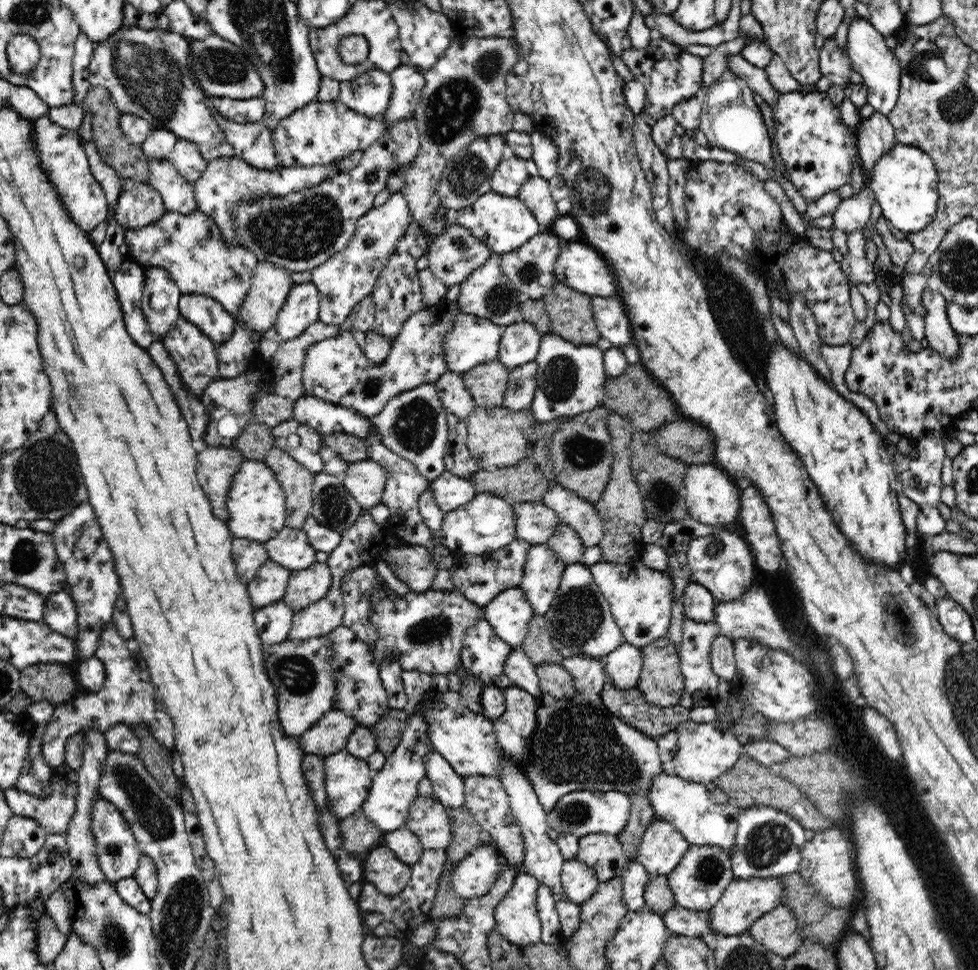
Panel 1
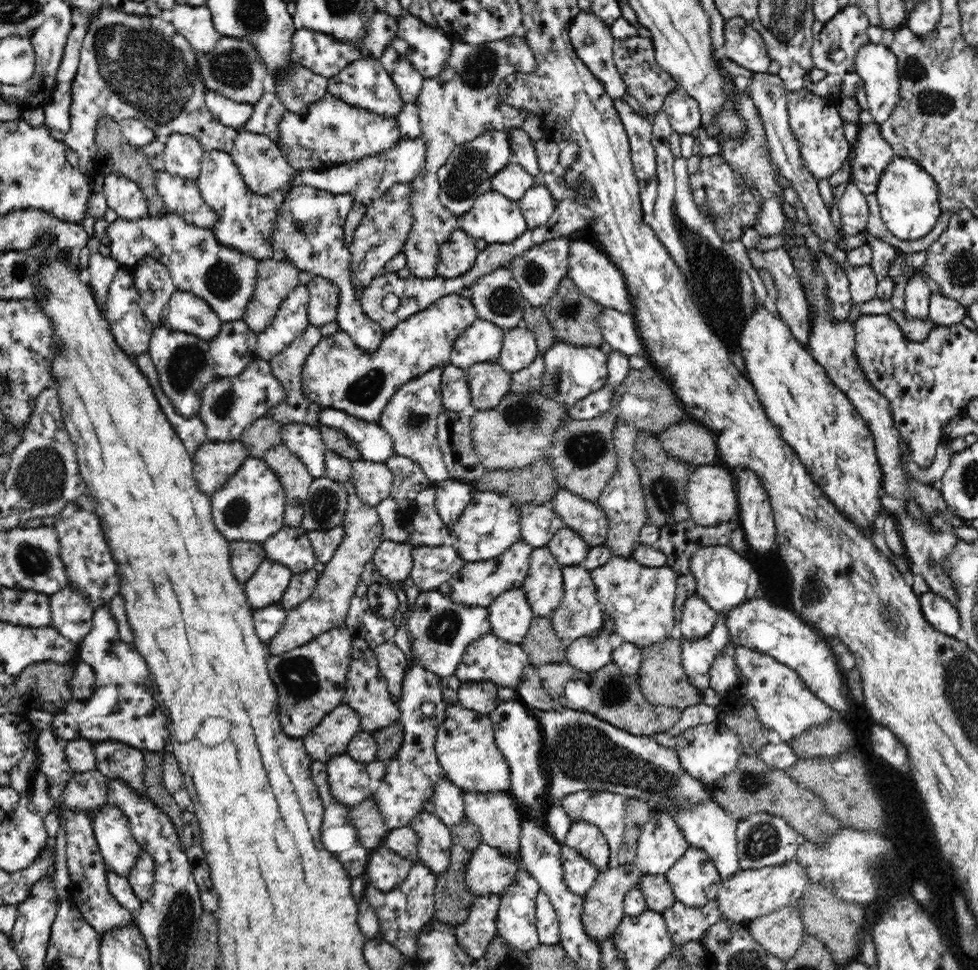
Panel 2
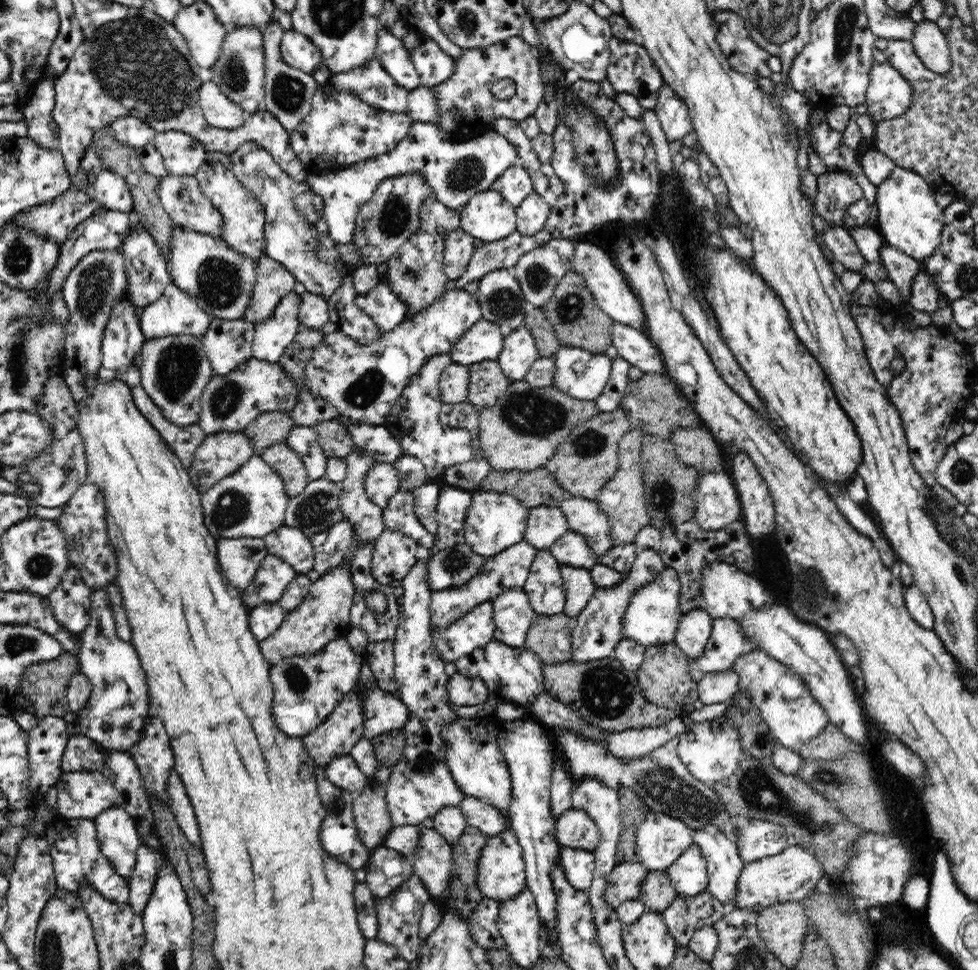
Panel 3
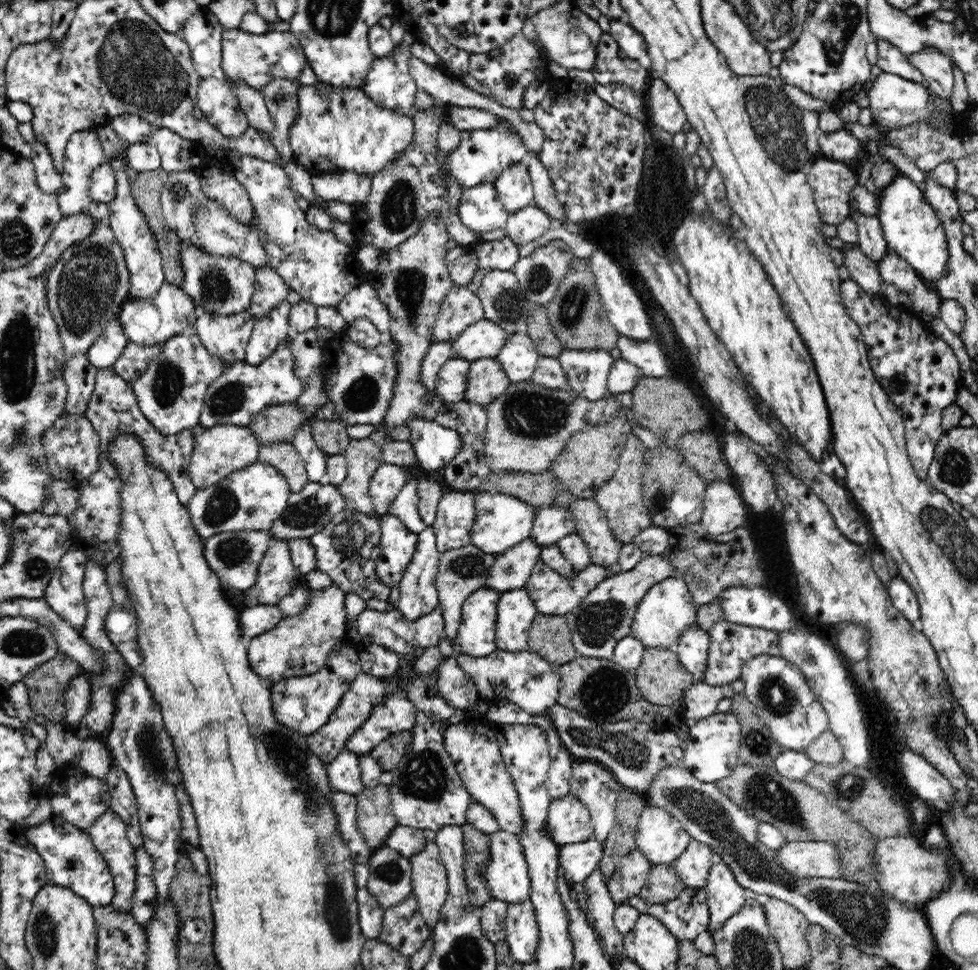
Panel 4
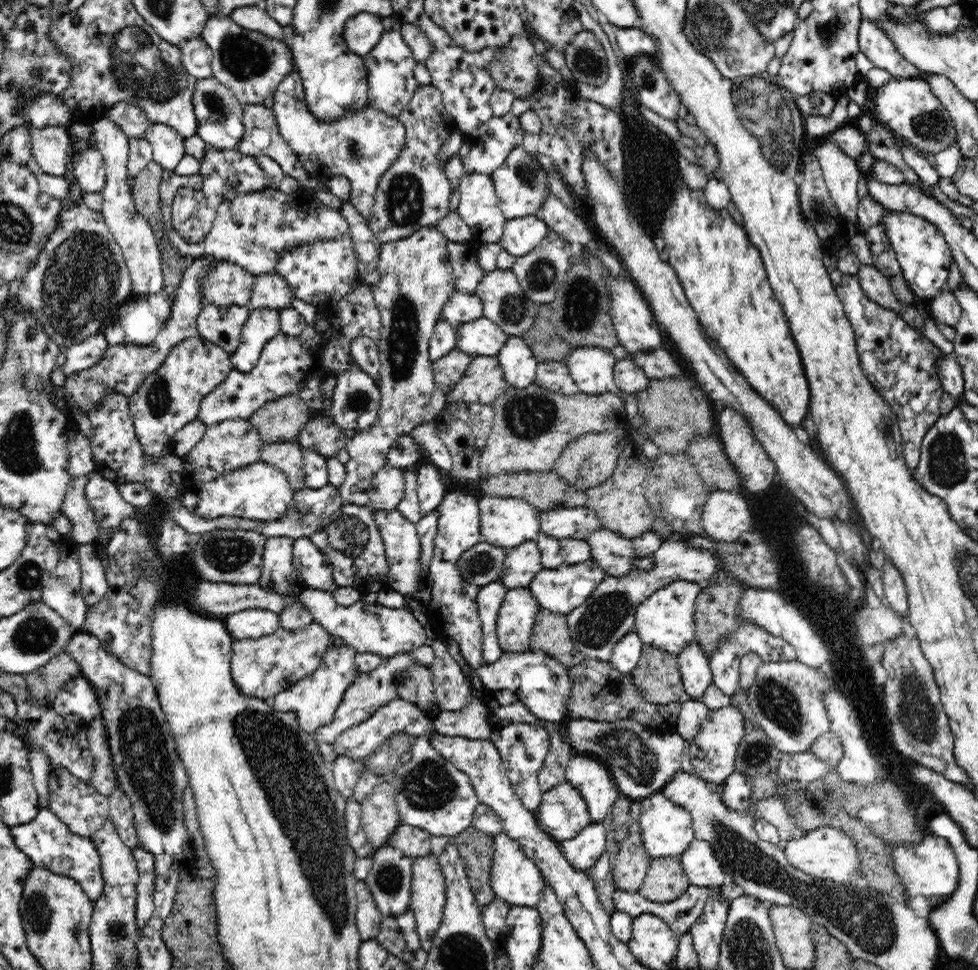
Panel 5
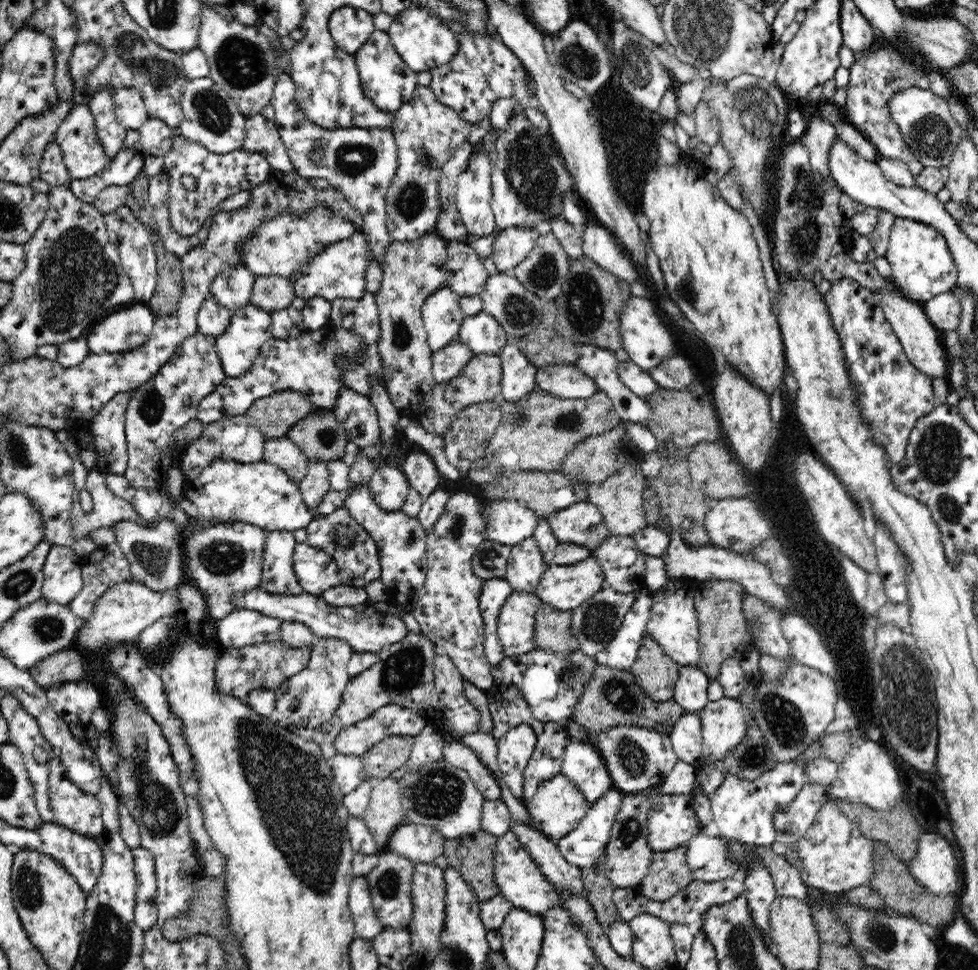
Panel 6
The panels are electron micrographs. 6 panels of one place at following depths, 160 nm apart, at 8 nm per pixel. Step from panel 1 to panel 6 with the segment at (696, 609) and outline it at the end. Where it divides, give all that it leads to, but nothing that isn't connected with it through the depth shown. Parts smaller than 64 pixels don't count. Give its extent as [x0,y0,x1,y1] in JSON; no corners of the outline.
[673,667,710,713]

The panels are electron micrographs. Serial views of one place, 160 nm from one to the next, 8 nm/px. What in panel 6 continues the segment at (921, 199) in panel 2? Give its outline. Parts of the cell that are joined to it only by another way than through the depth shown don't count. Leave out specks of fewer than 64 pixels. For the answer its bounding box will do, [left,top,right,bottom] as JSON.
[884,217,958,305]

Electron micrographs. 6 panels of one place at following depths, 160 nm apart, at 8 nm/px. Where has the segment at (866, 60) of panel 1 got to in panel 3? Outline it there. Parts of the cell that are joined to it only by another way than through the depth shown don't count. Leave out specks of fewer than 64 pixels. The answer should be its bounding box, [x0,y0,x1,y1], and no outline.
[866,63,915,121]

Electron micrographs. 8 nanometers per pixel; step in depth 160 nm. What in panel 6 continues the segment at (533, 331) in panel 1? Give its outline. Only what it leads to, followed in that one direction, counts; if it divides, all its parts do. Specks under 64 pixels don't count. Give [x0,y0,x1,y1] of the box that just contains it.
[499,346,537,402]

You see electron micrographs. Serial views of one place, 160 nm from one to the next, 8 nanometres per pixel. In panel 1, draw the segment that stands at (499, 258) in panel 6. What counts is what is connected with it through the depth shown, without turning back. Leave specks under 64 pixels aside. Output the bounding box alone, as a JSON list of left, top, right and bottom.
[518,174,560,228]

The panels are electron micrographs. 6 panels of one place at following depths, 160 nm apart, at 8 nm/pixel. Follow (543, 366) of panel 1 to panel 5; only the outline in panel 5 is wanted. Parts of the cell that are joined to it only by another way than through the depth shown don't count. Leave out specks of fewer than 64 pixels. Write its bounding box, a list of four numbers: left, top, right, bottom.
[564,347,623,397]

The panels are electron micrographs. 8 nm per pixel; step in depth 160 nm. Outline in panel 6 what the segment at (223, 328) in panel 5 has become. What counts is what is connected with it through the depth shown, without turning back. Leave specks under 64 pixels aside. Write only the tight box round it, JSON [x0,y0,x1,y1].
[197,296,232,337]

